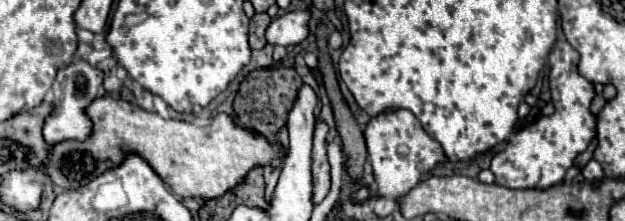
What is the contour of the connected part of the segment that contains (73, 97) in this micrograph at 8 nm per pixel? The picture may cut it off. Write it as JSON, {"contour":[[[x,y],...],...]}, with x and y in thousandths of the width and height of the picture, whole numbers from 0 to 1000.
{"contour":[[[139,276],[114,285],[91,330],[88,376],[85,376],[85,421],[88,421],[85,493],[69,566],[69,620],[78,665],[104,629],[136,638],[136,620],[142,620],[142,602],[149,593],[149,557],[142,548],[142,520],[136,511],[136,493],[155,439],[155,403],[162,394],[162,376],[165,376],[165,330],[155,303],[146,303]]]}

